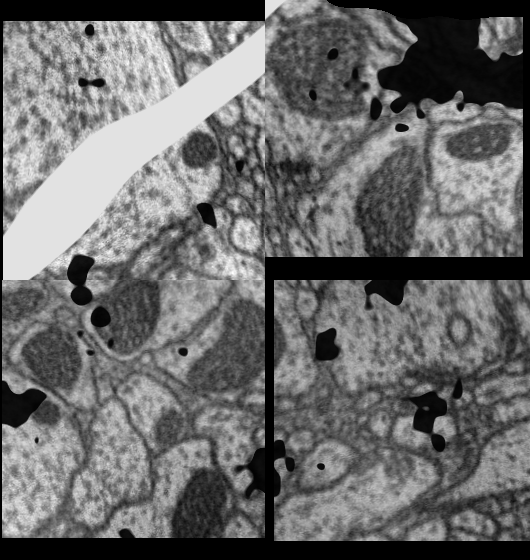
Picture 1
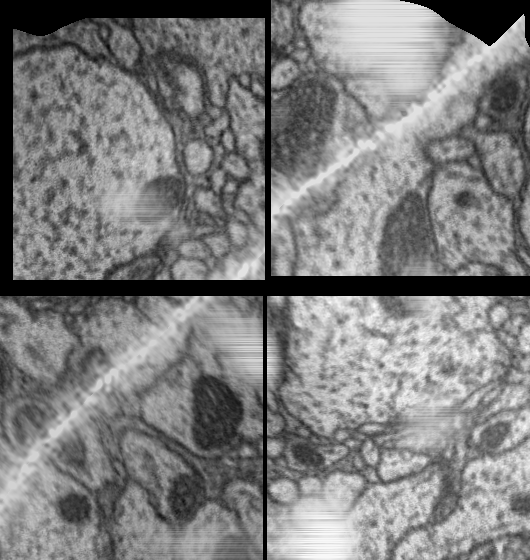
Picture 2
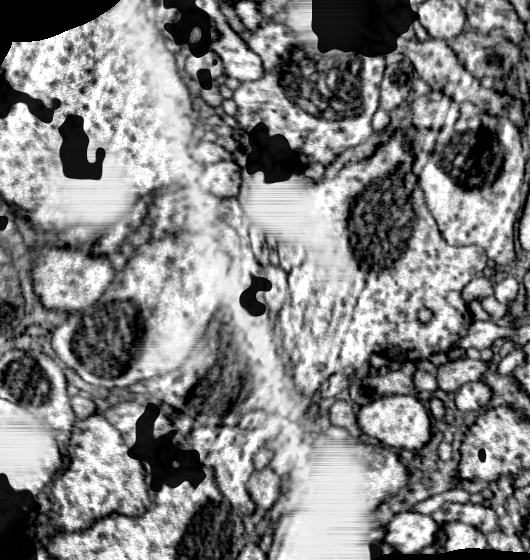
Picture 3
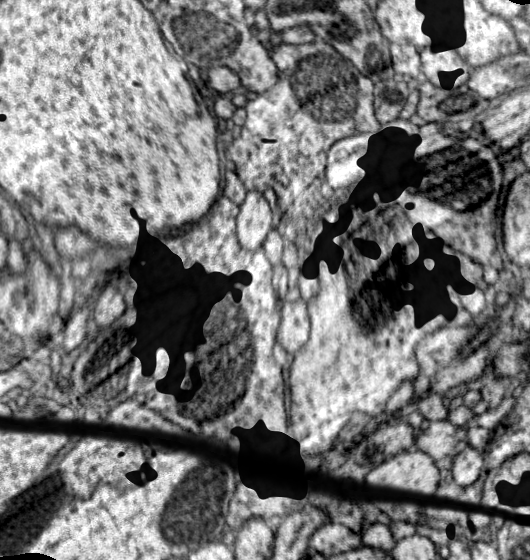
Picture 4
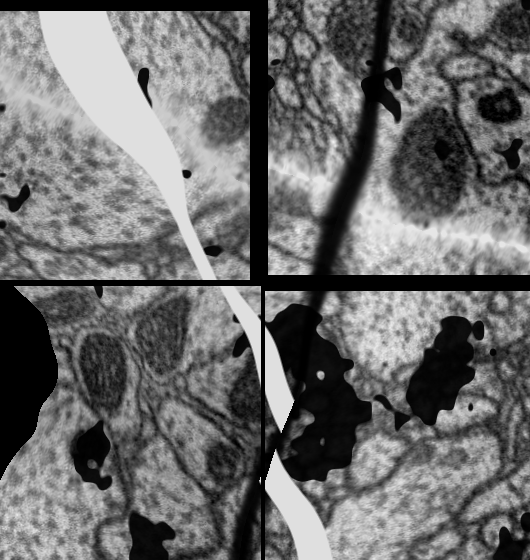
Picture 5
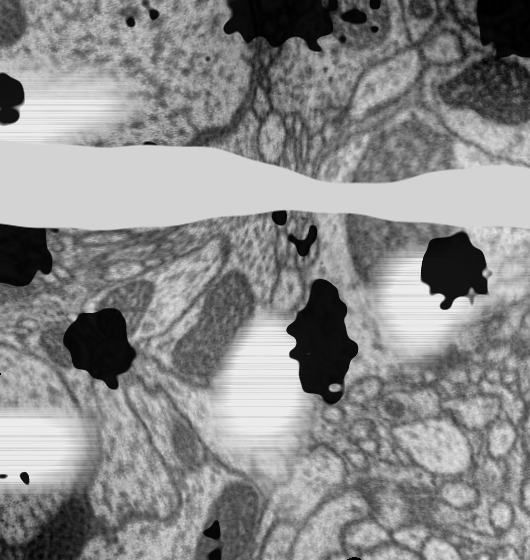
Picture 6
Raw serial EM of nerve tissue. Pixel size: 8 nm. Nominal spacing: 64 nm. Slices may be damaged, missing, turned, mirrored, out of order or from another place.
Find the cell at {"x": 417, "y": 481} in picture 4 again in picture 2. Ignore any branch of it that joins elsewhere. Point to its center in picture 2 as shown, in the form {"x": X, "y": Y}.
{"x": 396, "y": 465}

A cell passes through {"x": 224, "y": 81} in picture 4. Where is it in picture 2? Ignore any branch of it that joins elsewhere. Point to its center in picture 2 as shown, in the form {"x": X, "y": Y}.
{"x": 198, "y": 155}

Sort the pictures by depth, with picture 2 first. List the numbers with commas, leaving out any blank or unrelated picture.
2, 5, 1, 3, 6, 4

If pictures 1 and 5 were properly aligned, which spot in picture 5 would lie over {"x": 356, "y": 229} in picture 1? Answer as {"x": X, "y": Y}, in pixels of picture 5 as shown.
{"x": 382, "y": 197}

